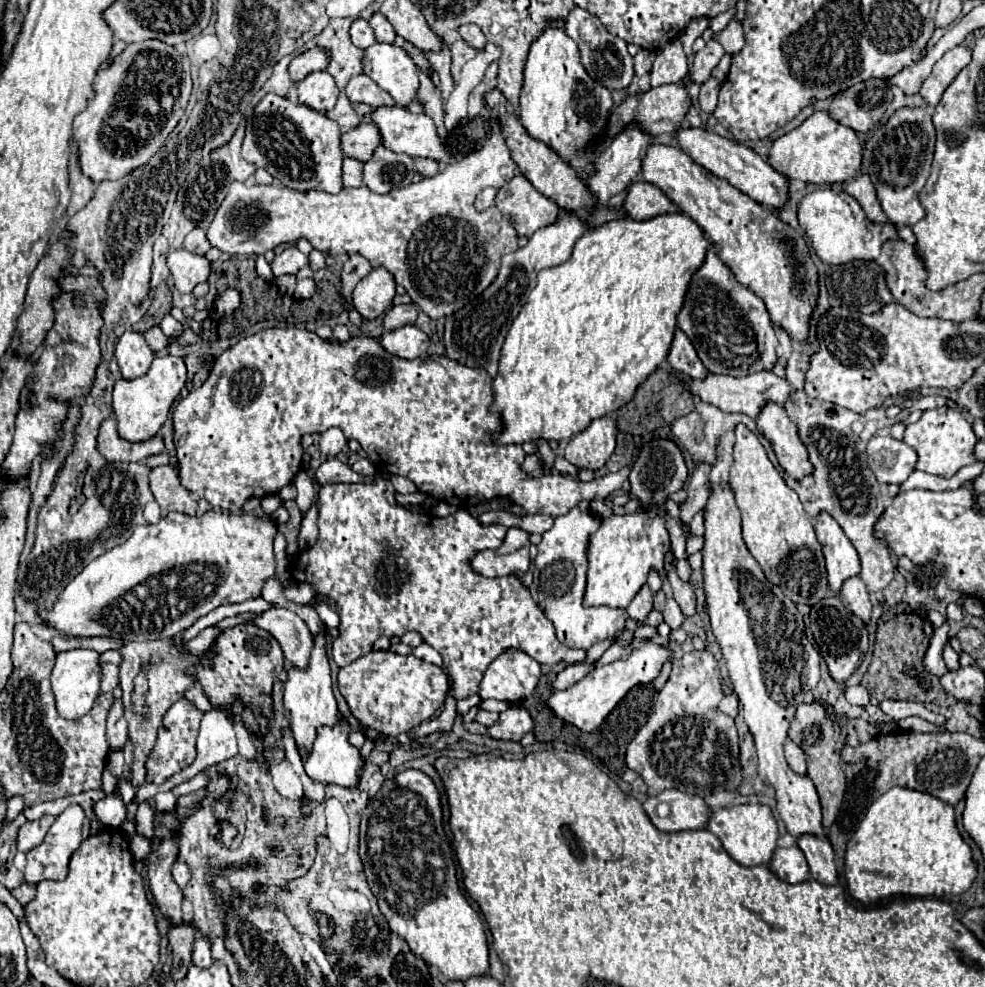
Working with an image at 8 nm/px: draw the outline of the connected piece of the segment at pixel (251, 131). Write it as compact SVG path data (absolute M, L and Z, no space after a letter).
M277 94L263 96L255 106L253 116L247 118L241 156L259 168L265 168L283 186L295 190L317 188L337 194L337 190L343 188L343 150L341 130L337 122L333 122L321 112L315 112L303 104L293 104L291 100Z

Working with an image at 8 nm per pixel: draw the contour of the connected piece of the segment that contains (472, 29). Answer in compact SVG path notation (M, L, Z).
M465 24L465 26L461 26L459 30L459 36L469 44L469 46L473 46L475 50L483 50L485 48L485 44L487 44L487 38L485 38L485 34L481 32L481 28L477 26L477 24Z

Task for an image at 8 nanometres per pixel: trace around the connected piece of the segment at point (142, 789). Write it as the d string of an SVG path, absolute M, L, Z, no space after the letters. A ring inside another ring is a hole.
M213 708L209 712L203 714L203 720L201 720L201 728L199 728L199 736L197 736L197 758L191 766L187 766L185 770L181 770L179 774L171 776L165 784L156 785L150 783L147 785L140 786L136 789L136 801L133 801L127 806L127 820L121 824L121 830L133 838L135 836L135 825L133 819L137 812L137 806L147 800L150 797L155 796L157 793L170 791L173 786L177 786L187 780L191 780L195 774L199 774L201 770L205 770L207 766L213 766L213 764L219 764L219 762L225 762L229 758L233 758L237 754L237 740L235 740L235 730L233 730L233 724L231 724L231 718L229 714L225 712L225 708Z

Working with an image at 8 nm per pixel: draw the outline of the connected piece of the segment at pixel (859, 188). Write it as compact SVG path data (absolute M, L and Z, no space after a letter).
M865 174L859 176L859 178L855 178L855 180L851 180L851 182L847 182L845 192L849 196L853 196L861 204L861 208L865 210L865 214L867 214L867 218L871 222L881 222L881 224L889 222L887 216L885 216L885 212L879 206L879 200L875 196L875 188L873 188L871 180Z

